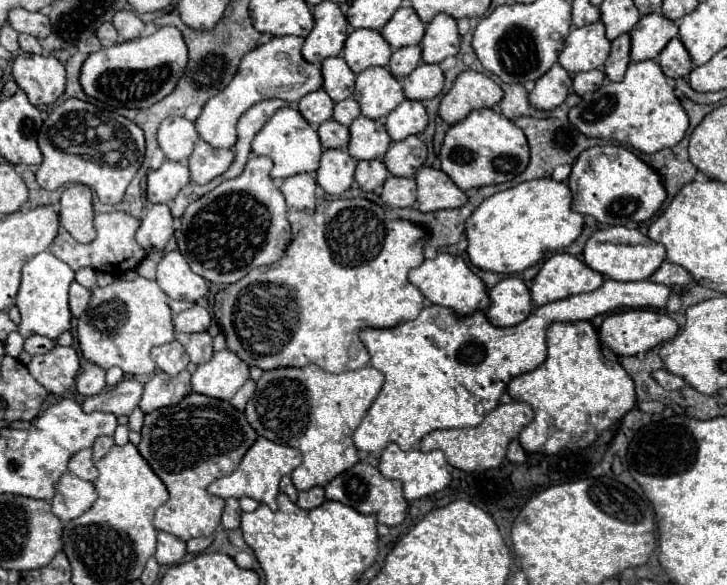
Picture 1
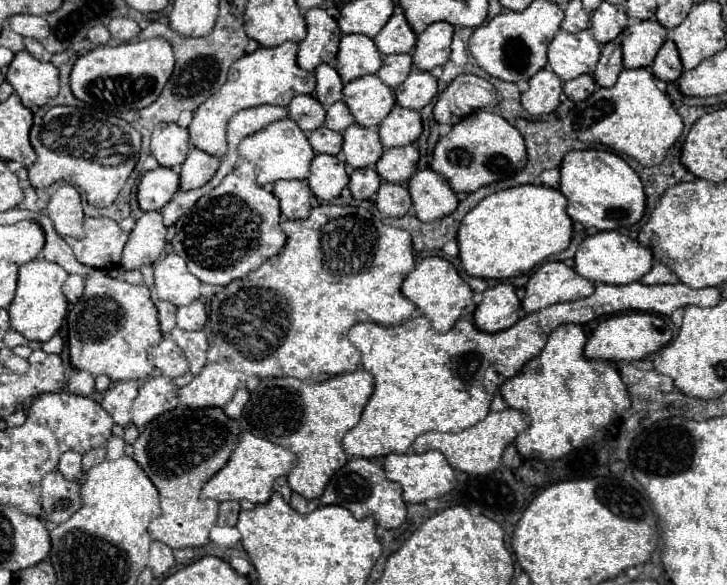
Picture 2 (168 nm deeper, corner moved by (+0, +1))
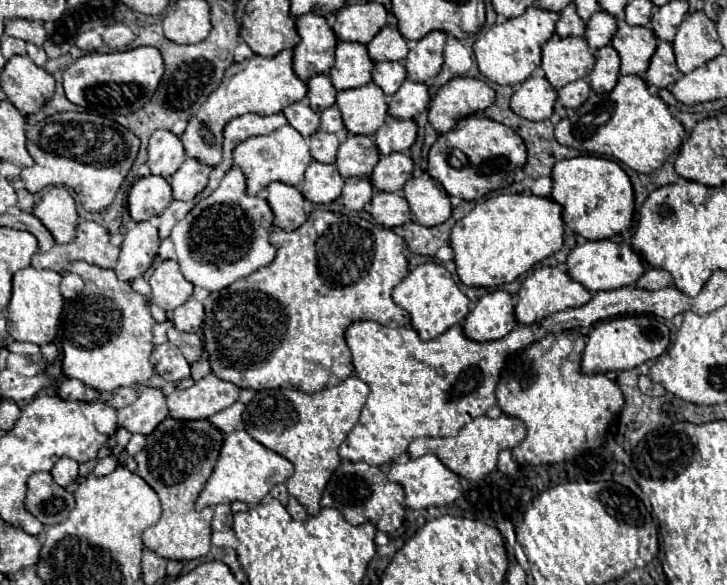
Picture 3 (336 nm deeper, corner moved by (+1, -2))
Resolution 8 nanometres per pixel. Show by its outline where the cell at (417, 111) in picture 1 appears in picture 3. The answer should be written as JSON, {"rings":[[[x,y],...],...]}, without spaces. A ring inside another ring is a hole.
{"rings":[[[387,117],[385,123],[373,135],[373,139],[381,155],[389,155],[395,151],[409,151],[417,139],[417,123],[413,119]]]}

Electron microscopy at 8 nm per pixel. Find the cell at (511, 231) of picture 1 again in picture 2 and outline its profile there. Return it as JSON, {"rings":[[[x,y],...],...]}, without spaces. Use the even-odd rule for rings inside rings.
{"rings":[[[522,184],[486,196],[464,216],[458,230],[464,270],[470,276],[506,280],[528,272],[548,256],[562,252],[570,244],[574,224],[566,206],[566,196],[544,184]]]}

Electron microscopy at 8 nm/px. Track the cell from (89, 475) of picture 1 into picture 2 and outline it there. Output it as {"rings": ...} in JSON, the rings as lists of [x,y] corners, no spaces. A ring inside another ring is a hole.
{"rings":[[[64,452],[64,454],[60,456],[58,470],[60,470],[68,480],[80,480],[82,474],[84,474],[82,454],[78,454],[78,452]]]}

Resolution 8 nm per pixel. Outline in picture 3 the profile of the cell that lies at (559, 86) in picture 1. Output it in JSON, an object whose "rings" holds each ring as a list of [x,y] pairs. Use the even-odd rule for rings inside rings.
{"rings":[[[533,75],[523,81],[511,97],[511,109],[529,121],[545,121],[553,113],[553,105],[557,101],[557,91],[551,83],[541,77]]]}

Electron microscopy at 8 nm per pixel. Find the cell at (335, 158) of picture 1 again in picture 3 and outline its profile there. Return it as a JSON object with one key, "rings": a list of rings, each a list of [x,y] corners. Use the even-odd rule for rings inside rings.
{"rings":[[[313,161],[307,167],[305,179],[299,185],[299,189],[301,189],[301,195],[311,203],[317,203],[317,205],[331,203],[341,195],[343,177],[339,175],[335,165]]]}

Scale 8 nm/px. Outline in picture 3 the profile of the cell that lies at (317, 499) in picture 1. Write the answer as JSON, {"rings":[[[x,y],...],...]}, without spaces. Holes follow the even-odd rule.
{"rings":[[[289,497],[289,503],[287,503],[287,511],[289,511],[289,515],[293,517],[293,519],[299,519],[299,521],[305,521],[305,519],[309,519],[309,513],[307,513],[307,509],[295,499],[295,497]]]}

